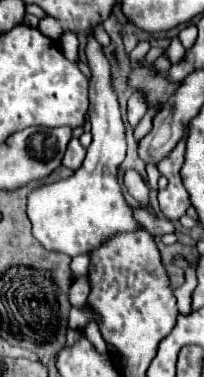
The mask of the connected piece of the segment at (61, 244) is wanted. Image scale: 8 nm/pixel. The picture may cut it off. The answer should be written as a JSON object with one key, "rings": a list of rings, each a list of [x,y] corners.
{"rings":[[[88,35],[86,45],[88,65],[92,71],[90,81],[90,123],[92,123],[92,145],[80,169],[76,169],[68,179],[40,185],[28,195],[28,217],[32,223],[34,237],[48,251],[62,251],[70,257],[90,253],[92,247],[98,247],[110,241],[116,233],[130,233],[142,229],[134,219],[132,207],[122,197],[122,187],[118,183],[120,165],[126,157],[124,125],[120,119],[120,107],[112,87],[110,63],[102,53],[100,43]]]}

